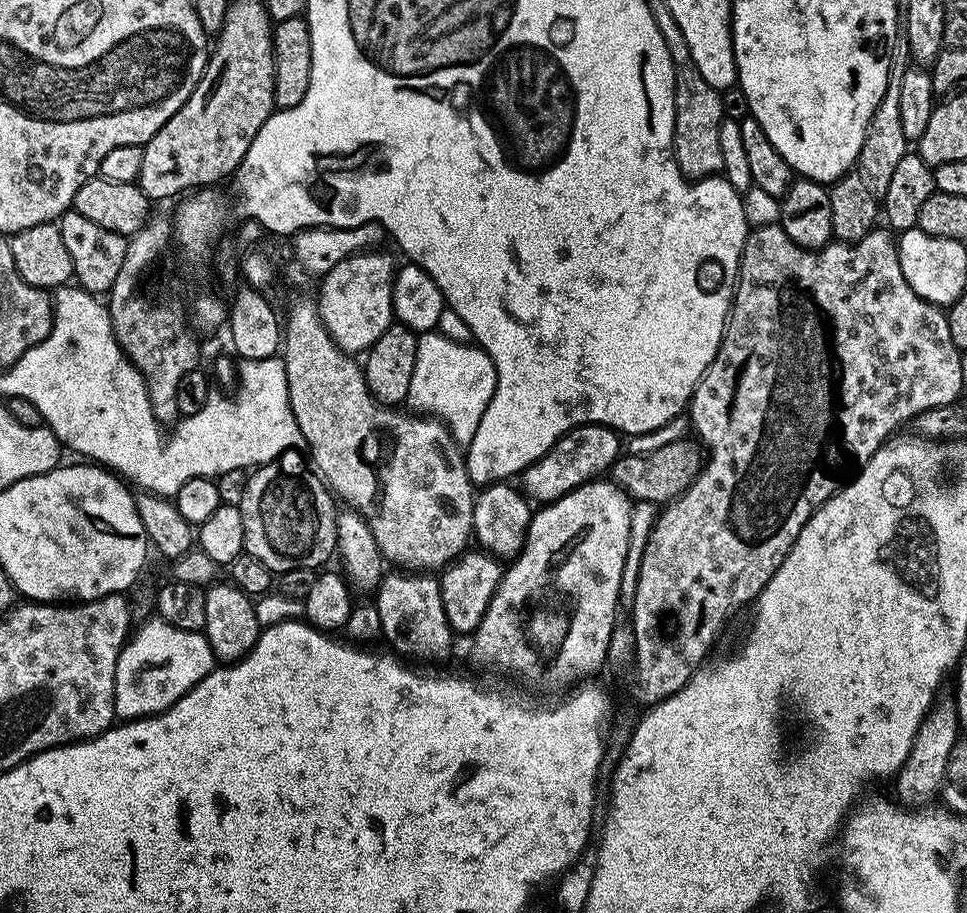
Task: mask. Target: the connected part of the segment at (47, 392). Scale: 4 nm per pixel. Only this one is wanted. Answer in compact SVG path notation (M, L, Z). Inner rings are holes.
M79 286L55 289L55 316L52 321L52 332L41 344L36 344L29 352L25 353L24 357L10 369L12 384L16 387L16 389L14 389L14 395L18 398L26 398L26 402L34 402L34 406L38 406L38 410L42 414L45 425L52 430L53 434L57 436L65 449L69 450L69 448L73 448L73 450L80 455L77 457L87 458L89 461L95 462L97 465L103 466L113 473L119 474L135 485L137 489L140 487L140 490L143 490L145 493L161 498L175 498L182 490L182 486L186 486L186 482L190 482L191 480L219 478L222 474L230 474L230 470L252 470L257 466L268 466L273 462L276 462L276 459L278 459L283 452L300 449L303 451L307 447L305 435L302 434L301 427L298 426L297 419L294 417L293 407L290 405L290 382L286 378L286 366L284 365L283 359L273 358L270 360L243 361L238 372L238 385L240 384L241 389L238 392L236 404L232 400L213 398L202 414L194 414L193 416L181 419L179 423L175 425L174 431L176 431L176 437L169 442L168 449L164 449L164 444L160 441L162 425L156 421L156 415L150 406L150 394L146 390L146 382L142 378L140 371L127 360L124 356L124 351L118 346L116 335L112 329L112 313L108 311L103 303L100 303L101 301L93 296L91 292L86 292Z

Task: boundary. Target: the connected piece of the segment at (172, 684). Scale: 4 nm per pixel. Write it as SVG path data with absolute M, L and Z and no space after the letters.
M152 618L152 621L133 635L124 646L124 653L118 662L116 675L116 714L121 721L146 720L169 712L186 694L190 694L217 667L218 661L210 646L208 637L198 632L187 632L170 626L166 621Z

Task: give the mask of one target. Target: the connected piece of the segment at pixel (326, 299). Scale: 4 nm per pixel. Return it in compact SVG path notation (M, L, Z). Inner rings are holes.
M367 250L348 256L323 277L318 295L320 320L330 338L343 352L367 354L394 327L398 267L382 250Z

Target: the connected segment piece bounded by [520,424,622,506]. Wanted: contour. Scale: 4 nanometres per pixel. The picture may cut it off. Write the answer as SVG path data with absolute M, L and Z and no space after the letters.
M590 424L563 436L534 466L530 466L521 477L523 493L529 501L540 506L558 502L566 494L582 486L607 477L612 467L622 459L620 452L621 433L601 424Z

